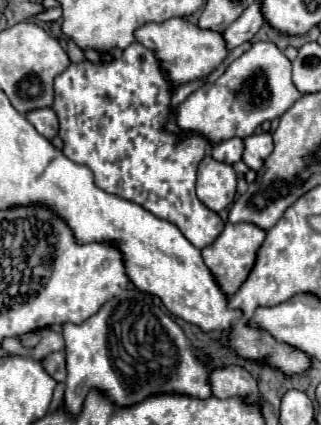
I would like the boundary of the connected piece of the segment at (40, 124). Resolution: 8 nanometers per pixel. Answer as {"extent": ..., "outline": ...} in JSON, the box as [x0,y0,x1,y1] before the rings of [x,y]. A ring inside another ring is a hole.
{"extent":[25,108,59,140],"outline":[[[43,108],[43,110],[31,110],[27,116],[25,116],[33,126],[35,130],[45,136],[47,140],[55,138],[57,132],[59,132],[59,120],[57,120],[57,114],[51,110],[51,108]]]}

